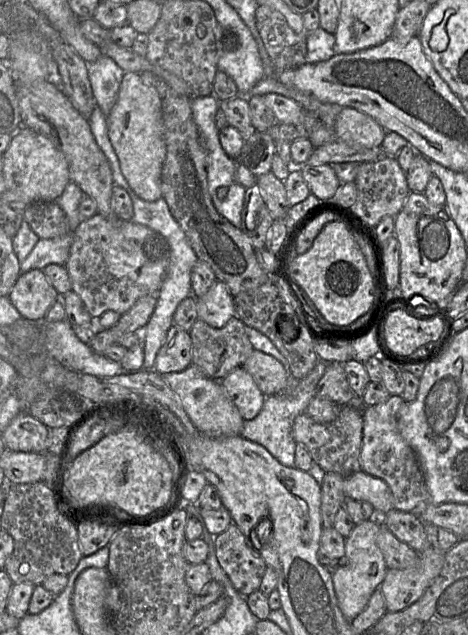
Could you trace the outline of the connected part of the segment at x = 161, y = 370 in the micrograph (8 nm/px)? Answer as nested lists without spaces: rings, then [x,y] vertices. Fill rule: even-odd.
[[[172,324],[159,348],[154,370],[159,374],[179,372],[192,364],[192,341],[189,331]]]

